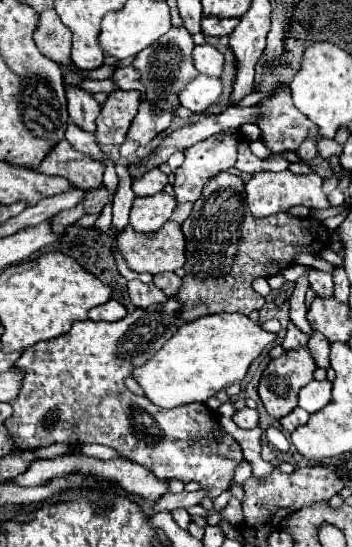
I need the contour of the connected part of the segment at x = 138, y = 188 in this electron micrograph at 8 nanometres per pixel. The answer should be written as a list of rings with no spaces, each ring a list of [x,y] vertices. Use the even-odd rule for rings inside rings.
[[[152,169],[152,171],[148,171],[144,177],[140,177],[138,181],[132,183],[132,191],[134,191],[136,195],[156,195],[156,193],[160,193],[166,185],[168,185],[168,175],[162,173],[160,169]]]

